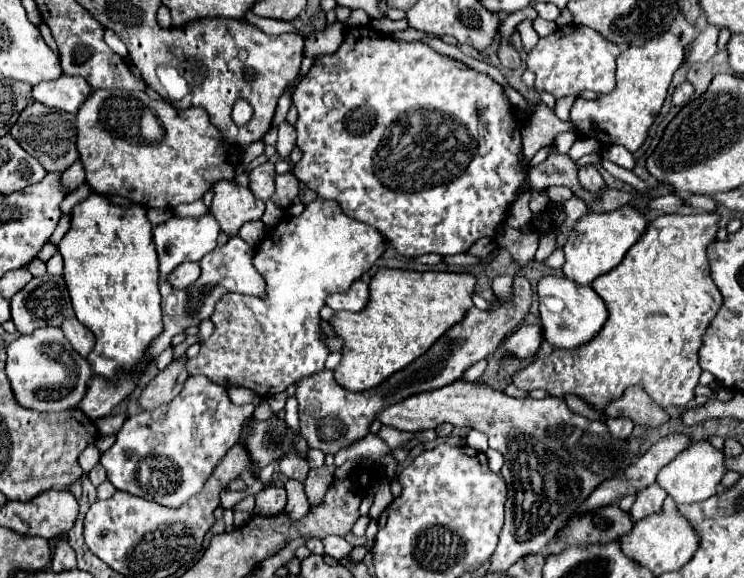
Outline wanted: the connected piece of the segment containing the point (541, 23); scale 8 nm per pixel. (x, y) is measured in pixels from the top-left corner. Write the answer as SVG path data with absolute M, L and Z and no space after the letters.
M537 17L537 19L533 21L533 29L537 31L539 37L545 37L545 35L551 35L551 33L557 29L557 25L555 25L553 21L545 21L545 19Z

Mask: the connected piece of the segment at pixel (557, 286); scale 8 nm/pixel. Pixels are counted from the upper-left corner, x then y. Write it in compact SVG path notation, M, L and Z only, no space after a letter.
M551 275L543 277L537 285L537 293L539 293L539 313L541 313L545 339L553 349L571 351L589 343L601 331L603 323L609 317L605 301L591 287L571 283L569 279L551 277Z

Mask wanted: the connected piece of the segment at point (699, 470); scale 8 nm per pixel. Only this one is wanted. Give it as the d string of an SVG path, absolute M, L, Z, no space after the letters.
M697 441L683 449L671 463L667 463L659 471L657 485L661 485L677 503L695 503L715 495L719 481L723 479L725 473L727 473L725 453L721 449L715 449L709 441Z

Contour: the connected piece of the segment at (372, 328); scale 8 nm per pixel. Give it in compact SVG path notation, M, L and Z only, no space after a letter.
M379 269L369 283L371 297L367 307L359 313L339 311L329 321L333 333L343 341L335 381L355 393L377 387L389 375L423 355L435 339L463 319L465 311L473 307L473 289L475 277L469 273Z

